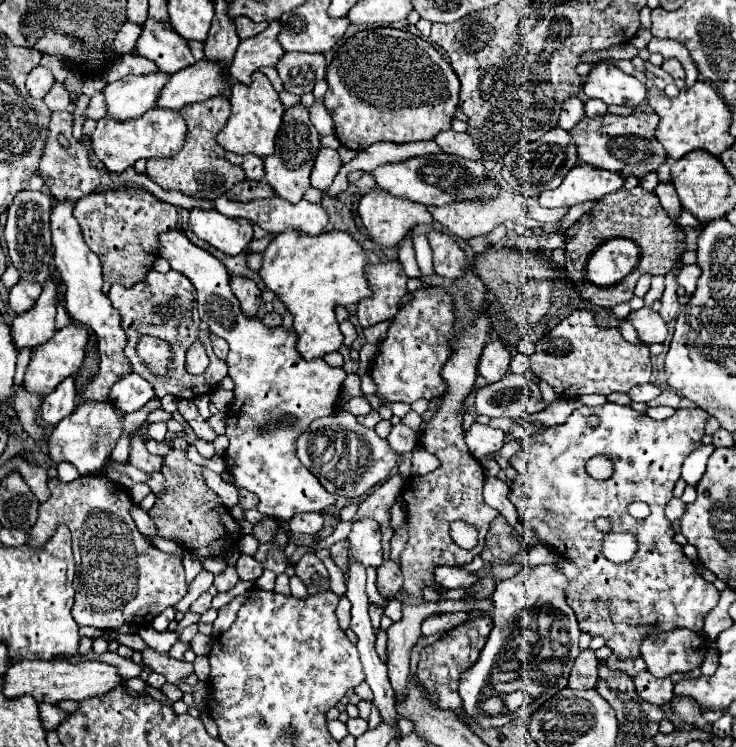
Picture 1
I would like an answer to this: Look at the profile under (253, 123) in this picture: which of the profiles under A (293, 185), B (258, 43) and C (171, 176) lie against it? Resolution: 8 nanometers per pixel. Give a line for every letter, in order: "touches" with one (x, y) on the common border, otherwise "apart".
A: touches (277, 134)
B: touches (246, 83)
C: touches (223, 127)

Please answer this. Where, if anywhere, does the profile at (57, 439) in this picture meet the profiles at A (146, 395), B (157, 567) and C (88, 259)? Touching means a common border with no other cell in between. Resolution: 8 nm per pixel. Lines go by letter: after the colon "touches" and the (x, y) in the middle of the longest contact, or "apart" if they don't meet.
A: touches (116, 407)
B: touches (90, 475)
C: touches (94, 399)

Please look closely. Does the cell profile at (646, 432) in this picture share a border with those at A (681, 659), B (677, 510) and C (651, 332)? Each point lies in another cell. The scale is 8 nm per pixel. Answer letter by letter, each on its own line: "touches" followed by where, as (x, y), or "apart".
A: touches (663, 630)
B: touches (664, 510)
C: apart

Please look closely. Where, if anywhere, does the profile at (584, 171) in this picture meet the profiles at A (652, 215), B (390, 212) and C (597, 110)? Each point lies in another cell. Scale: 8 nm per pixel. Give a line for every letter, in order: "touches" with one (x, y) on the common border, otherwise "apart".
A: touches (610, 193)
B: apart
C: apart

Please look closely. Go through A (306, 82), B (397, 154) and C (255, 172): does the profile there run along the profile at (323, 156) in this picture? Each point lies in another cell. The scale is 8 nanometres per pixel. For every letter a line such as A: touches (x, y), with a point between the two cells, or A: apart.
A: apart
B: touches (334, 177)
C: apart

